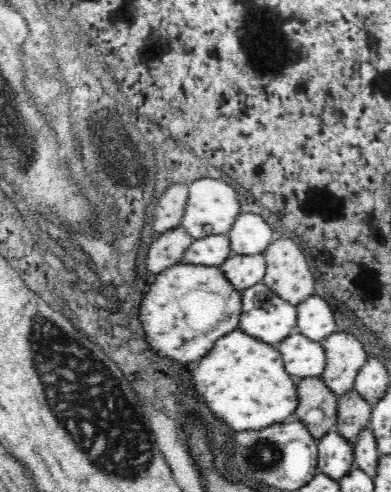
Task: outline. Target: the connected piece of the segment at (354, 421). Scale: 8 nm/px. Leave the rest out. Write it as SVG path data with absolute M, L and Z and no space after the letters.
M355 389L349 391L347 395L339 396L338 402L339 413L337 413L335 431L355 445L359 441L363 429L369 427L373 405Z

